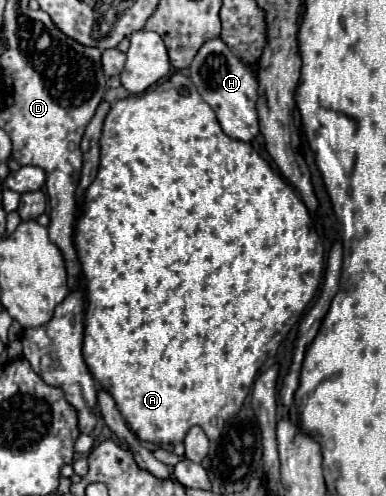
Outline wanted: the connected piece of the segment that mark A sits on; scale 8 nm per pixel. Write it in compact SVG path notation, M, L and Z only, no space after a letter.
M183 73L171 75L153 91L113 103L103 121L103 135L99 139L99 145L99 173L85 193L85 205L75 229L77 255L81 271L87 279L89 293L89 311L85 313L83 339L85 363L95 381L113 395L131 431L141 441L175 445L185 439L187 431L193 425L199 425L211 441L219 439L225 419L241 409L261 365L269 357L275 357L291 327L302 318L315 293L318 293L325 266L323 241L313 227L305 203L294 188L249 143L235 141L221 131L213 109L201 99L193 81Z

